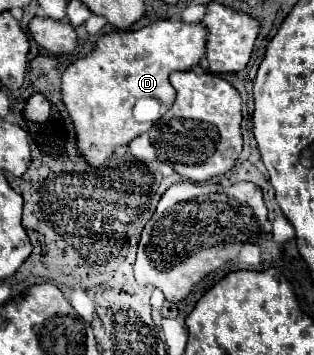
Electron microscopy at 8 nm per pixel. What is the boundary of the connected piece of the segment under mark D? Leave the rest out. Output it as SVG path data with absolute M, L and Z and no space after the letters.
M156 20L154 24L134 32L112 32L102 36L90 56L76 60L66 68L66 72L62 74L62 102L66 104L68 114L74 120L78 136L76 144L80 146L80 154L84 154L88 164L102 166L116 146L130 144L132 138L148 132L152 124L170 110L174 102L174 90L168 82L168 76L174 70L194 68L206 56L206 36L208 30L202 24Z

